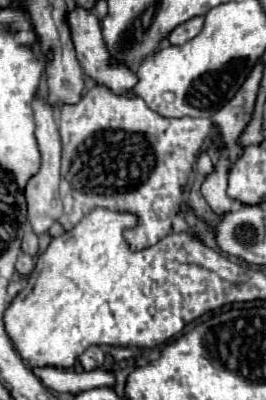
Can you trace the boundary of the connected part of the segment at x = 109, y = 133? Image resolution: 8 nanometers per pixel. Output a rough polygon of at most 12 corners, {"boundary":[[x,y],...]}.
{"boundary":[[92,87],[60,107],[60,225],[136,215],[132,251],[182,205],[210,119]]}

